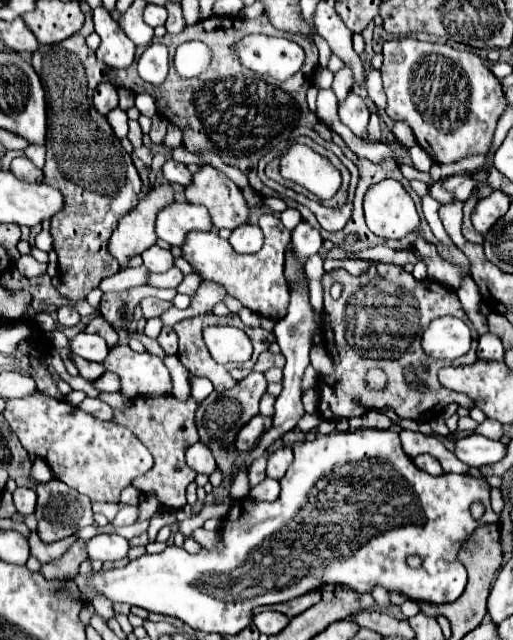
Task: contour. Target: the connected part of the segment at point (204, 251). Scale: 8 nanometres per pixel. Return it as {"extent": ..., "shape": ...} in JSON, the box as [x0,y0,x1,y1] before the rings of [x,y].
{"extent":[183,214,291,320],"shape":[[[263,214],[259,218],[258,225],[264,235],[264,244],[255,254],[237,254],[227,240],[219,238],[217,230],[211,230],[189,234],[187,242],[183,244],[183,258],[203,278],[221,284],[229,296],[237,298],[243,306],[251,308],[255,314],[279,320],[287,314],[289,306],[289,288],[283,278],[283,258],[291,232],[273,214]]]}

